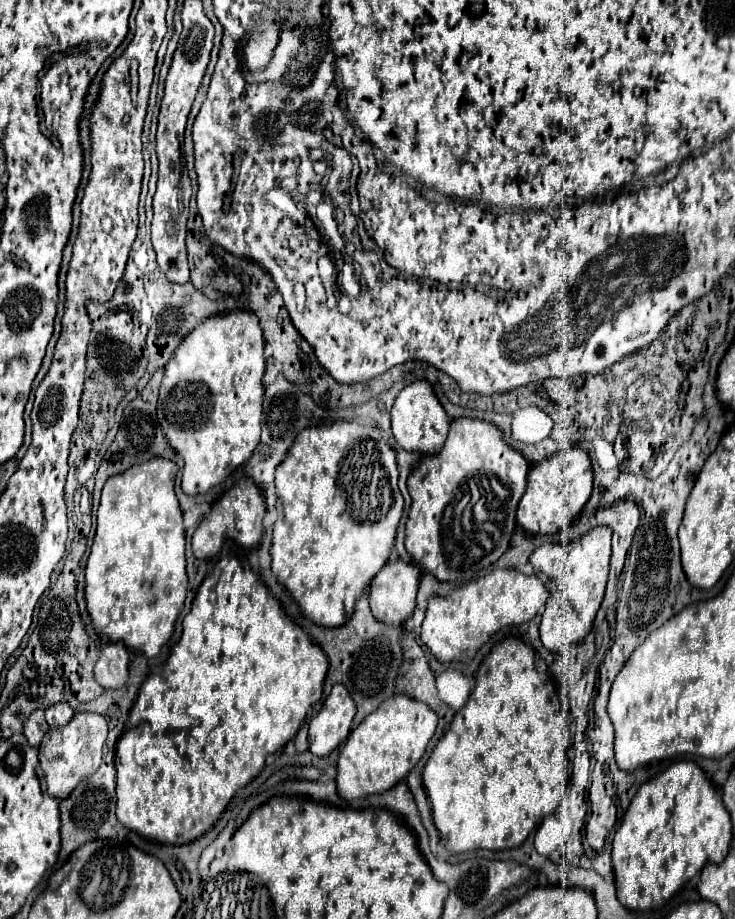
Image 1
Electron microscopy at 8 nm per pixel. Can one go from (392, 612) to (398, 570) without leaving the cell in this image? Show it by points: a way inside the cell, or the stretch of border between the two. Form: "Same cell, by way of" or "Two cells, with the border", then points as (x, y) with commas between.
Same cell, by way of (396, 589)

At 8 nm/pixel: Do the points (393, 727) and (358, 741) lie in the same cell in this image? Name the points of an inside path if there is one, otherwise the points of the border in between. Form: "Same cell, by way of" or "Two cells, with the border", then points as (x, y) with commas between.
Same cell, by way of (386, 724), (374, 733), (356, 737)

